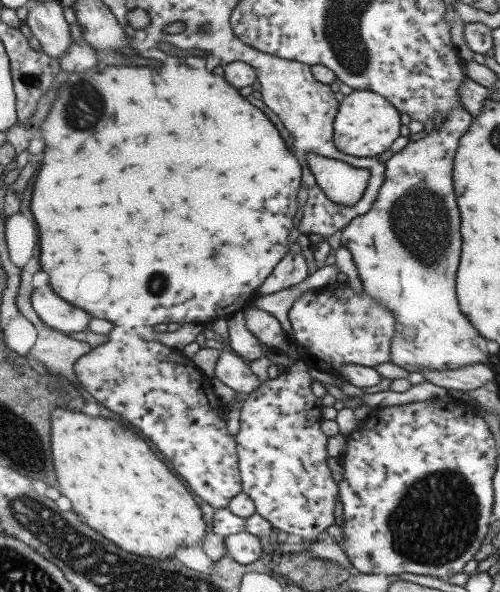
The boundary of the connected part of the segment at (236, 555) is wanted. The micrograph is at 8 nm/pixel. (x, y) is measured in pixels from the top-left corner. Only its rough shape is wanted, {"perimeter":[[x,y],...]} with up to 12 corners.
{"perimeter":[[248,531],[224,537],[238,564],[260,560],[265,540]]}

